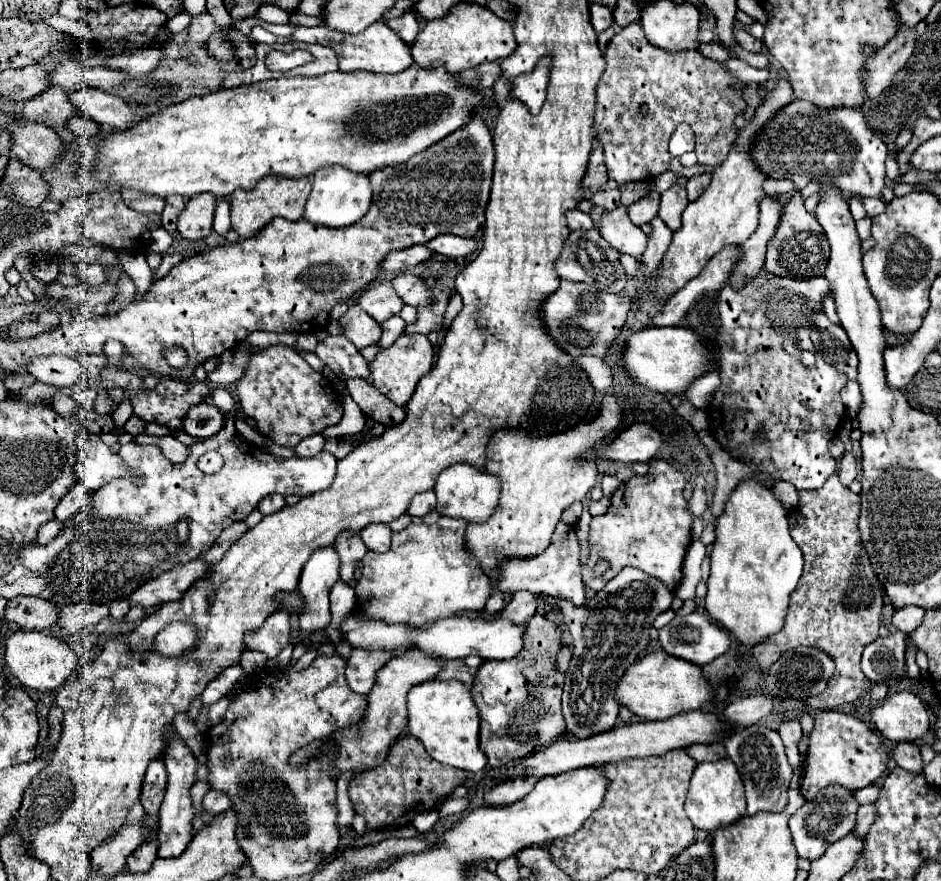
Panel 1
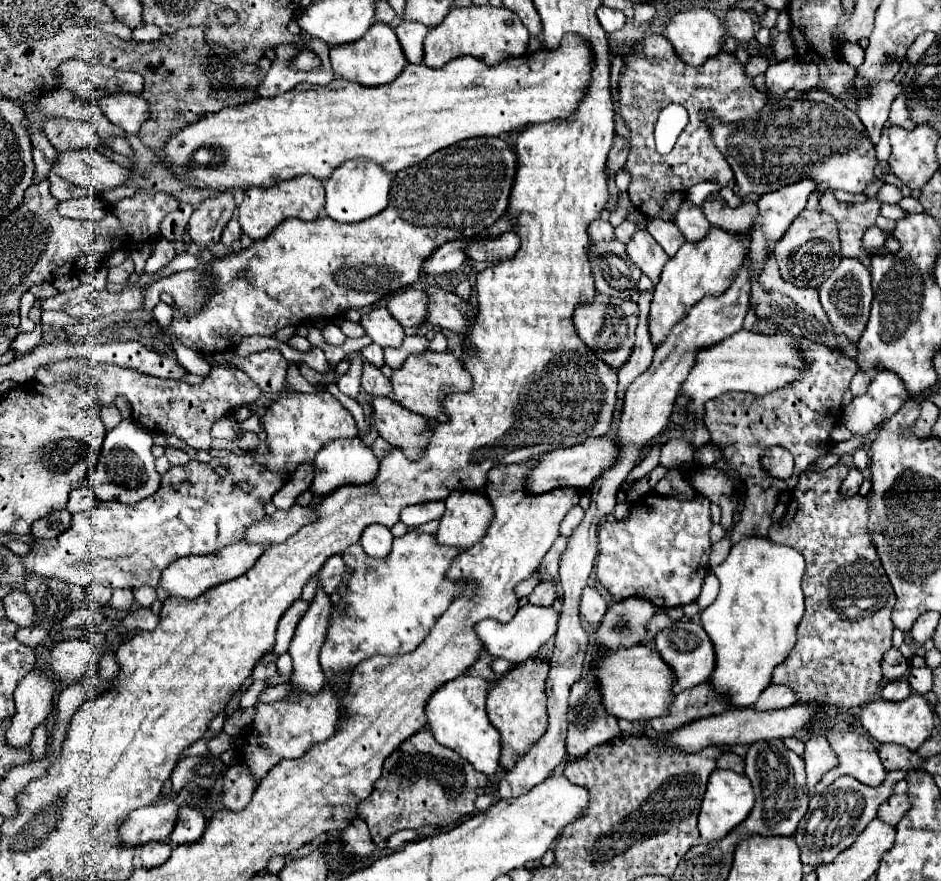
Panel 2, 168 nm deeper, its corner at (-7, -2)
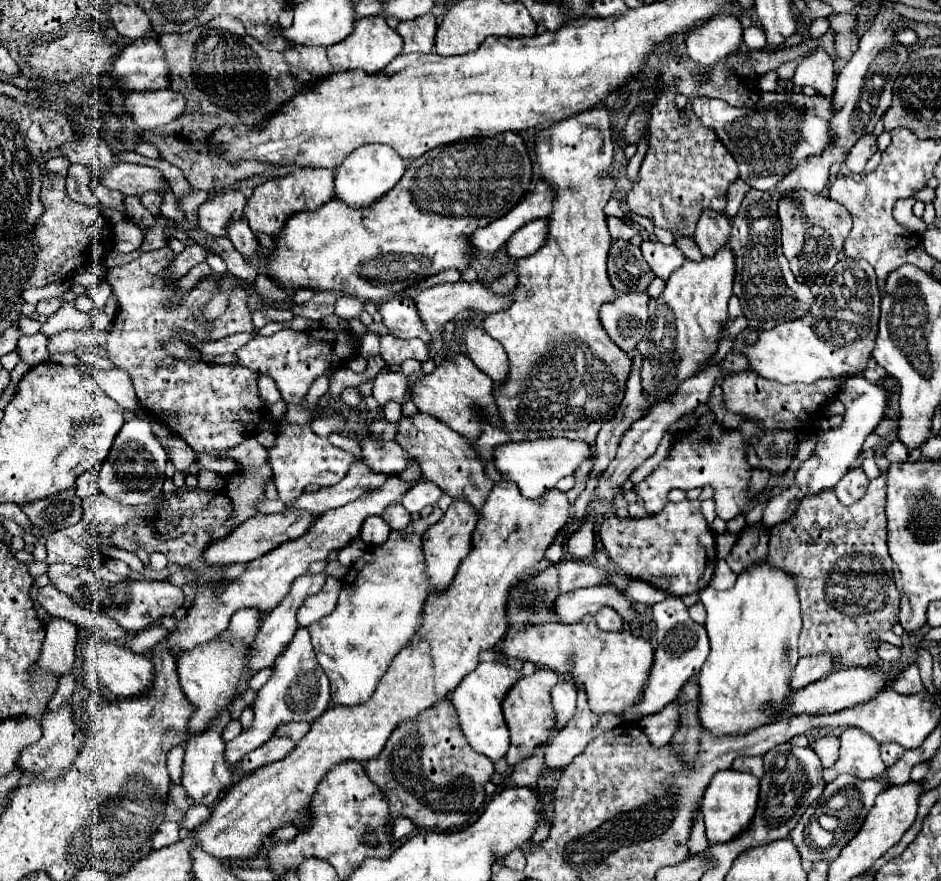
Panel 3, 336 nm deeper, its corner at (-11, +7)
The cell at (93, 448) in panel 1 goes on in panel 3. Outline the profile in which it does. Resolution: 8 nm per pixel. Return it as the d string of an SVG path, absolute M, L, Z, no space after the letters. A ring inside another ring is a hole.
M137 420L125 422L125 426L121 428L121 432L115 438L113 448L115 450L111 450L105 462L99 466L101 492L119 504L123 504L123 500L127 500L127 506L149 504L163 490L165 464L167 464L163 448L159 448L155 440L151 440L151 424L137 422Z

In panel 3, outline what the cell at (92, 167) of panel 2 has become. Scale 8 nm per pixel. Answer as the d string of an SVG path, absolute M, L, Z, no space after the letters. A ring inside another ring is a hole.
M117 162L111 172L105 174L103 186L119 190L125 196L143 196L145 192L155 192L163 196L169 190L169 182L157 168L127 162Z

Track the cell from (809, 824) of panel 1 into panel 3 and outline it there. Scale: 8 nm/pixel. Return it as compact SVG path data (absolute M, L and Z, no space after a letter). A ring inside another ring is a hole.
M847 774L837 776L833 782L829 782L823 790L823 796L821 796L825 800L821 804L813 804L811 808L807 808L807 812L801 816L799 824L789 834L799 856L803 860L811 860L811 862L835 860L839 856L839 852L843 850L843 846L857 834L867 812L873 808L877 794L881 794L883 790L887 790L887 782L883 782L883 780L859 780L859 778L847 776ZM859 800L861 800L861 806L859 806ZM839 820L841 820L841 838L837 838L835 846L831 846L833 830L827 830L825 826L831 824L831 828L835 828Z

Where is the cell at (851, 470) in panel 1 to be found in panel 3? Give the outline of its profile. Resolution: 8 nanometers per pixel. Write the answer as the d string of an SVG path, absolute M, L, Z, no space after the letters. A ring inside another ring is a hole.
M855 468L855 470L847 472L847 476L843 476L843 480L839 480L839 484L835 486L835 494L841 504L851 506L867 492L867 486L869 486L869 480L867 480L865 472L861 468Z

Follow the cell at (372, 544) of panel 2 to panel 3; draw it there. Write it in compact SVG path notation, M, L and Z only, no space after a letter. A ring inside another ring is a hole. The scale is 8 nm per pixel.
M367 516L367 520L361 526L361 540L369 546L383 544L383 540L387 540L389 530L389 524L381 516Z

